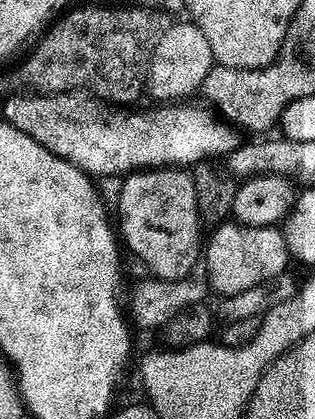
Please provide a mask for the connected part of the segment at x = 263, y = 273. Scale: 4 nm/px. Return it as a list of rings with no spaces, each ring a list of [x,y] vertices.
[[[221,222],[211,229],[212,237],[207,237],[206,247],[202,252],[202,264],[208,267],[207,283],[213,293],[220,296],[238,294],[238,290],[250,290],[250,286],[258,286],[278,274],[282,274],[290,264],[288,247],[284,241],[283,231],[279,227],[259,228],[235,222]]]

